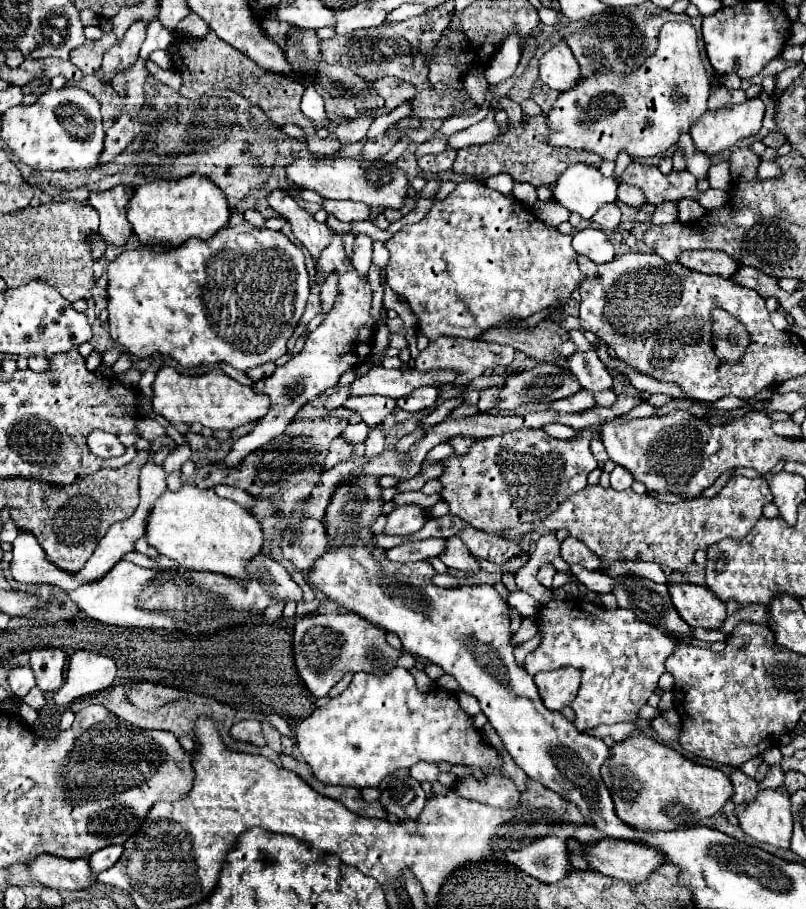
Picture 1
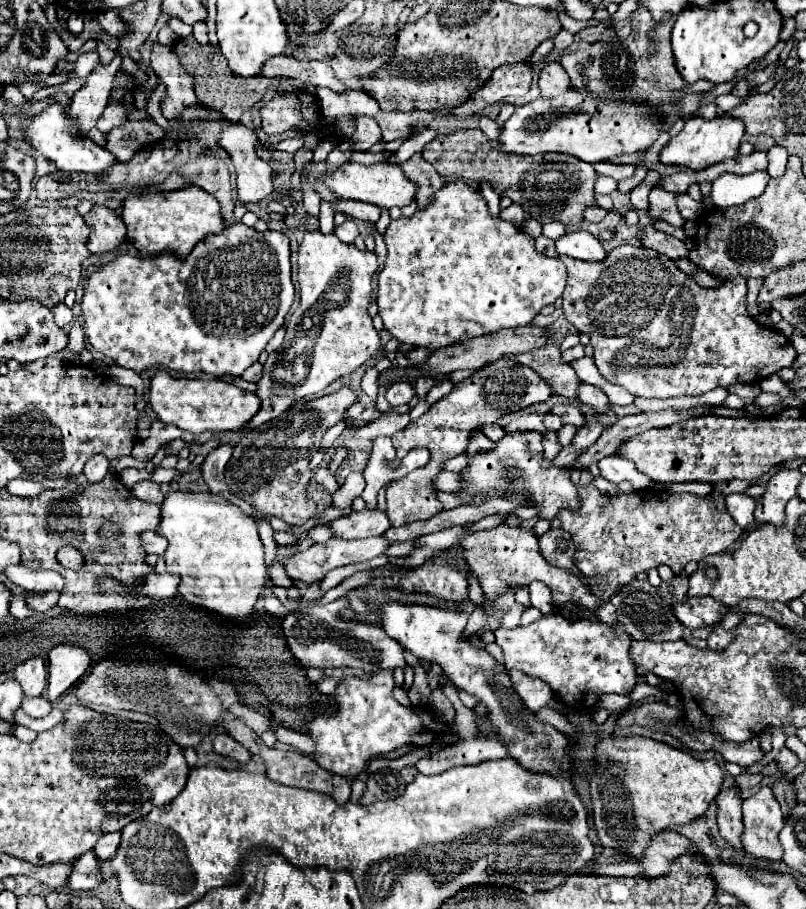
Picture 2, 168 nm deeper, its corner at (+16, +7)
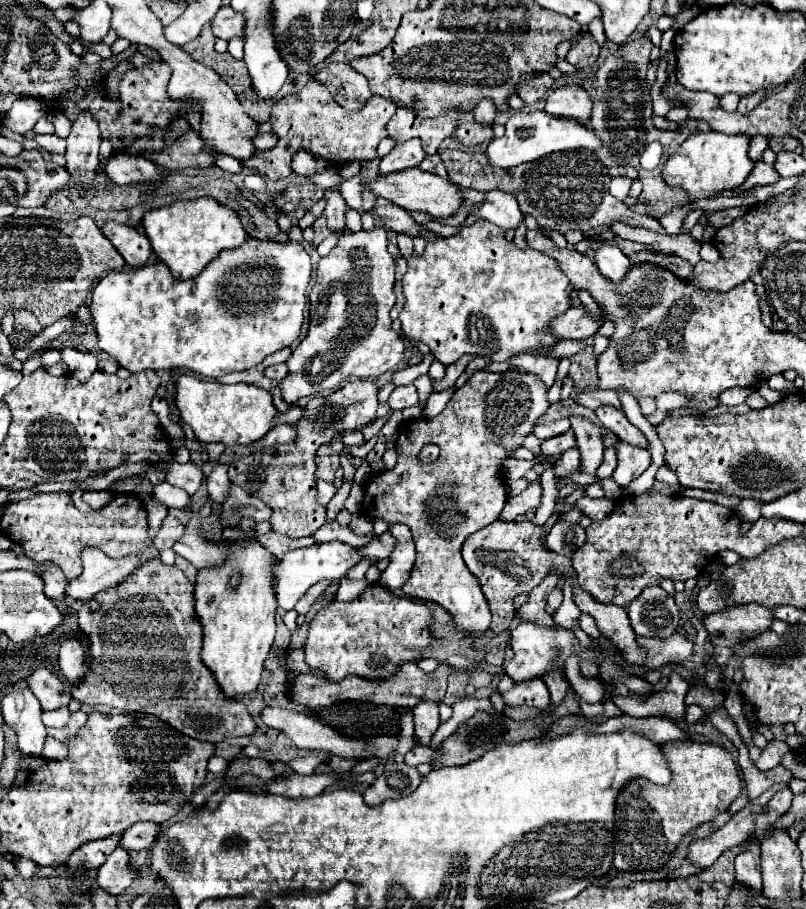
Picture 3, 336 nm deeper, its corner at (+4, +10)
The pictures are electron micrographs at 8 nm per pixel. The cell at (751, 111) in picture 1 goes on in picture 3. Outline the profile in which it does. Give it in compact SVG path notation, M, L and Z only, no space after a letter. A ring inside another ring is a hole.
M694 131L680 145L678 153L670 157L662 169L662 177L670 187L686 191L688 201L708 199L740 187L750 175L754 163L748 159L750 137L748 135L722 135L716 131Z

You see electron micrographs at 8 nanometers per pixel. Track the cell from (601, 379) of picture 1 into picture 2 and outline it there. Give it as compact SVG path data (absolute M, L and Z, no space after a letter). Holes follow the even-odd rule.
M580 382L580 386L578 386L578 400L582 404L594 406L596 412L606 412L610 408L610 402L608 402L606 394L600 388L596 388L592 384L586 384L586 382Z

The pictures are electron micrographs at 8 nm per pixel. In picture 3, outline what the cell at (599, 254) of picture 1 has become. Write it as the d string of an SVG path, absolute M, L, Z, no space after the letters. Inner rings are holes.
M602 245L596 253L594 253L594 261L598 263L598 269L604 277L608 277L612 283L620 283L628 269L630 269L630 261L628 257L614 245Z

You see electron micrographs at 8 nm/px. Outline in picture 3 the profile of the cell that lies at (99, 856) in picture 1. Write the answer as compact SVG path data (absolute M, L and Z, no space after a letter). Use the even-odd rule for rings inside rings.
M144 821L144 823L134 823L130 829L124 831L120 847L128 849L128 851L138 851L138 849L148 849L152 847L154 839L160 833L160 825L152 823L152 821Z

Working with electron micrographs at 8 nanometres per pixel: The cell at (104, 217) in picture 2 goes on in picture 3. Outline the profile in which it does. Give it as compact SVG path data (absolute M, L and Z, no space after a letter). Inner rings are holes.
M108 221L102 227L102 233L110 239L116 251L124 257L130 267L144 267L152 249L148 237L140 229L130 229L126 225Z

